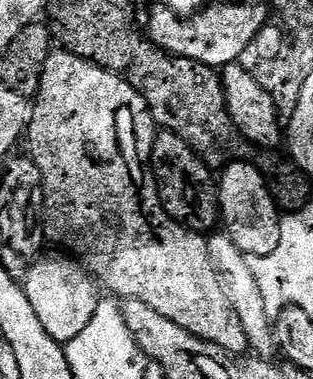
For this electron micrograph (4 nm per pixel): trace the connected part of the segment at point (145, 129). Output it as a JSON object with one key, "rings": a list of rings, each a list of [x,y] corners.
{"rings":[[[63,48],[53,49],[51,56],[46,60],[46,68],[42,72],[42,84],[37,92],[32,108],[32,121],[29,122],[26,131],[27,153],[30,155],[37,168],[40,169],[40,180],[42,183],[42,229],[44,237],[49,243],[57,242],[60,246],[65,246],[69,255],[75,256],[81,266],[90,273],[92,278],[105,291],[107,289],[120,300],[135,300],[142,304],[148,304],[161,316],[172,320],[178,324],[179,328],[184,328],[194,336],[215,346],[217,350],[228,356],[240,356],[249,349],[248,337],[238,320],[238,316],[232,307],[232,301],[224,288],[224,283],[220,281],[220,273],[216,271],[216,265],[212,263],[212,257],[208,251],[208,238],[203,234],[196,234],[193,230],[188,230],[182,224],[178,224],[164,211],[164,206],[160,202],[160,193],[156,191],[156,180],[152,176],[150,163],[152,161],[152,144],[158,133],[157,127],[152,120],[152,114],[148,111],[146,100],[124,78],[110,70],[105,70],[102,66],[95,66],[84,58],[79,58],[76,54]]]}

